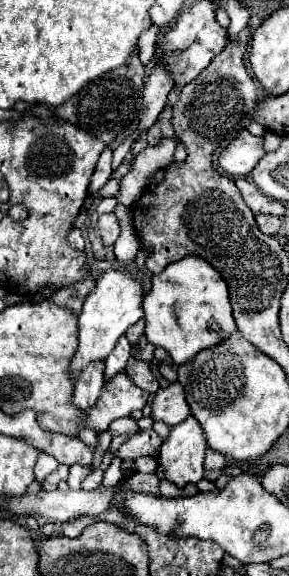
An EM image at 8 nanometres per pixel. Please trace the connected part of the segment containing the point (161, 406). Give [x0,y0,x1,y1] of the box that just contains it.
[152,381,190,427]

